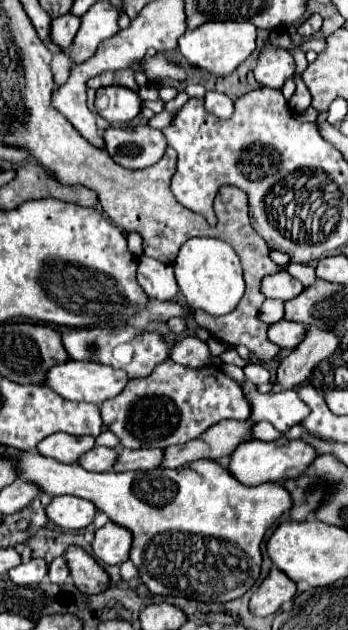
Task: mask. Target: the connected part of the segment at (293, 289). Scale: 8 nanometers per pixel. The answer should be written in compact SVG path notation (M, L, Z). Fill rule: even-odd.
M278 271L272 275L266 275L262 279L260 291L266 299L280 299L280 301L290 301L298 297L304 291L304 285L294 279L288 271Z

